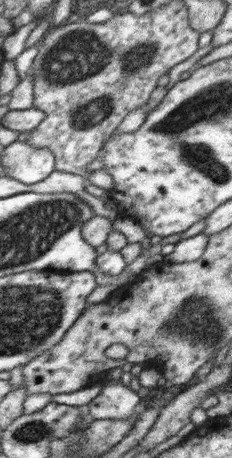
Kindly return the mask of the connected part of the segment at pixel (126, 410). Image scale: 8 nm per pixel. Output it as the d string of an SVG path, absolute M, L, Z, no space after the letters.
M120 382L105 383L99 395L91 400L87 406L87 414L94 420L130 420L135 408L142 402L136 391Z

